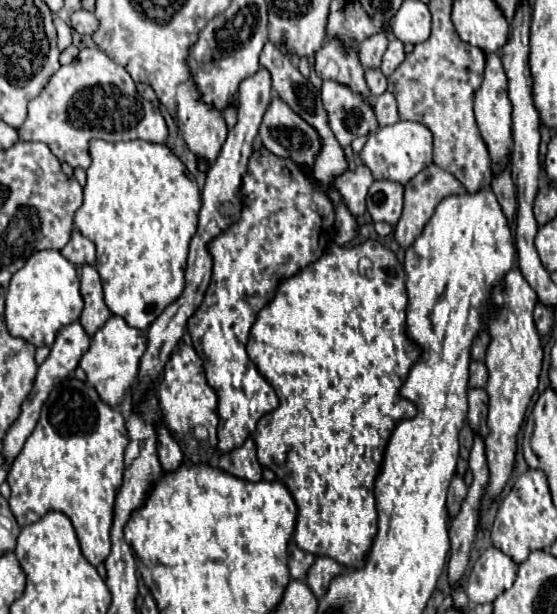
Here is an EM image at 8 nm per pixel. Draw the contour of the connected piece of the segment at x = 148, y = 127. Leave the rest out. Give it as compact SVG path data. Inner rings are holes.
M97 47L81 49L73 63L63 65L49 79L41 95L29 103L29 117L23 127L19 127L19 137L23 141L45 143L59 161L83 169L91 165L87 151L91 139L143 139L149 143L165 143L167 135L169 131L161 111L137 93L135 81L127 69L111 61Z

